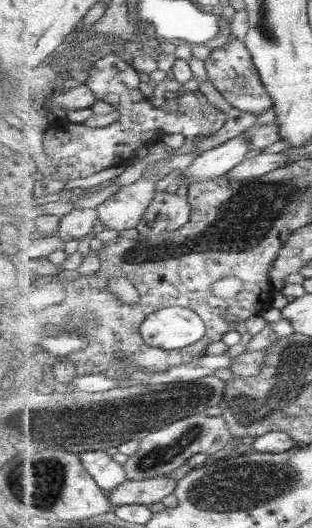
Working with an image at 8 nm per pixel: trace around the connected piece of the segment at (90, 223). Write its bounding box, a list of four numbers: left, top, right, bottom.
[58,208,99,243]

